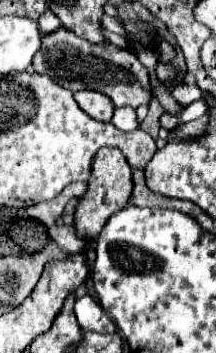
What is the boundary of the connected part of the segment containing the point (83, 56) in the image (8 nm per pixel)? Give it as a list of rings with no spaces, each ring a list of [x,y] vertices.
[[[60,27],[54,33],[42,35],[42,47],[32,59],[32,69],[36,73],[48,75],[58,85],[70,89],[72,93],[82,89],[92,89],[98,93],[104,93],[112,99],[114,107],[138,107],[142,103],[150,103],[150,83],[148,83],[148,71],[138,61],[136,53],[130,49],[120,49],[110,43],[90,43],[84,41],[72,31]]]

